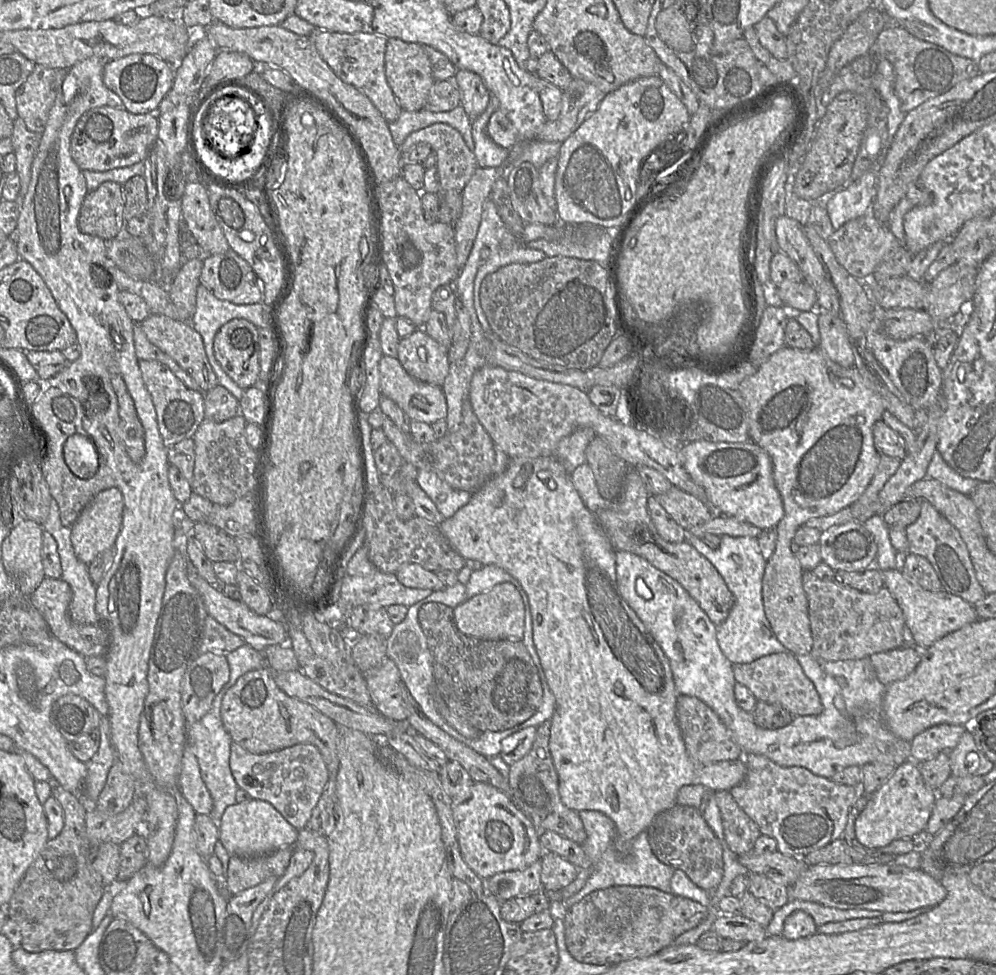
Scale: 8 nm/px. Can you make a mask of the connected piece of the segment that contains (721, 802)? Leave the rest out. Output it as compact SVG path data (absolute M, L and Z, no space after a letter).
M717 790L713 793L721 815L724 842L737 855L752 851L755 841L762 834L758 825L742 810L729 791Z

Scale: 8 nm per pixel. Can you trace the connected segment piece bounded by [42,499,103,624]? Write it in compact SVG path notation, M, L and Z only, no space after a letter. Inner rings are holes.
M52 499L47 519L42 524L57 542L62 574L72 591L69 614L72 621L81 624L97 624L103 621L95 610L96 587L90 579L88 565L75 555L71 543L71 527L62 525L57 502Z

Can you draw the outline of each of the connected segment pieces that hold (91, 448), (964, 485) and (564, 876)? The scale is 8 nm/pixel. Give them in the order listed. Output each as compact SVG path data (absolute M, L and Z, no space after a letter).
M69 436L63 445L63 457L70 471L78 478L89 479L98 470L99 453L89 436Z
M937 450L932 455L924 478L937 480L946 487L968 496L980 483L978 480L965 478L955 472L947 465Z
M544 852L540 858L541 883L545 890L561 890L573 882L579 869L553 852Z

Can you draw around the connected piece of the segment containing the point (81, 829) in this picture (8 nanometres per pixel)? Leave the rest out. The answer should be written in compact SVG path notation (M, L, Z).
M53 777L48 780L53 796L63 809L64 826L62 831L53 839L49 839L37 858L27 869L21 882L16 888L5 911L9 919L19 927L22 941L20 947L27 952L37 953L48 950L75 950L92 932L92 918L105 887L100 875L90 866L89 856L94 847L86 834L86 817L89 804L81 796L65 790Z

